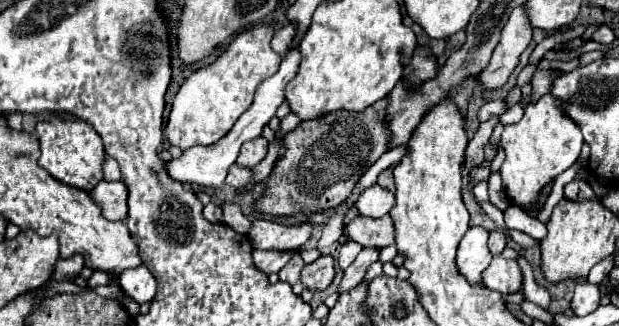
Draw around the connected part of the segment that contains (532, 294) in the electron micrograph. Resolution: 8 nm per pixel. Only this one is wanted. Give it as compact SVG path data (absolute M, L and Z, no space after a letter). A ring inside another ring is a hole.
M520 258L518 264L520 264L522 272L524 272L524 288L522 288L524 298L530 300L530 302L534 302L534 304L538 304L544 310L548 310L548 306L550 306L550 292L546 288L542 288L540 284L536 284L536 280L532 276L532 268L526 262L526 258Z

